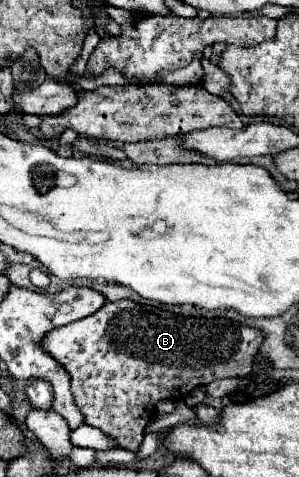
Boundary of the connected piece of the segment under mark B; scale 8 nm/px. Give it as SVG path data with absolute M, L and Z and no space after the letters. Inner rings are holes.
M134 301L106 303L94 315L82 321L56 327L40 339L40 347L54 357L72 379L72 393L76 405L84 413L88 425L102 429L118 441L118 447L138 451L144 439L144 429L156 413L156 403L164 399L184 399L192 389L220 379L240 379L250 375L254 357L262 345L264 335L258 329L236 325L228 319L182 317L166 309L138 305Z

